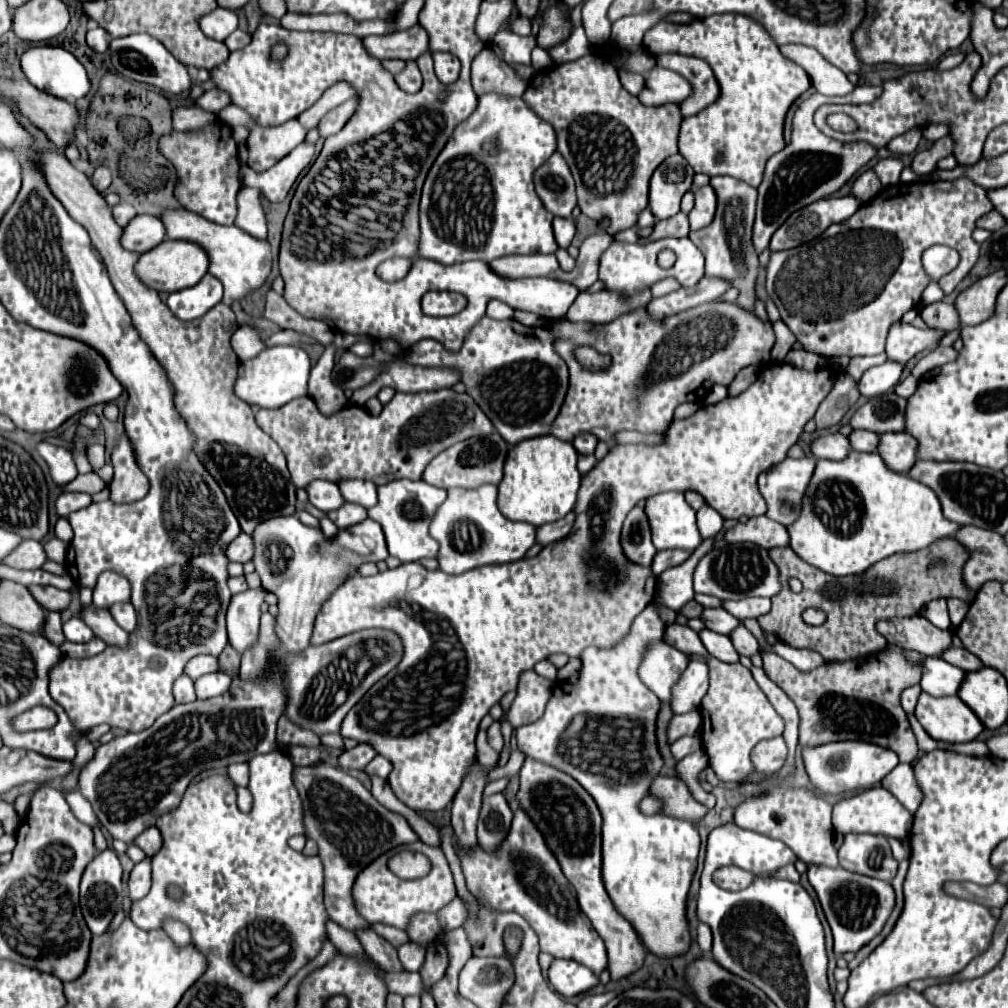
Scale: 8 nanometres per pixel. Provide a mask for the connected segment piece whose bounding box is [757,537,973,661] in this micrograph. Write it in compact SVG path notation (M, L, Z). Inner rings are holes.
M951 537L941 539L917 553L897 553L869 567L865 573L849 577L835 577L817 567L809 567L791 547L775 547L769 555L779 567L781 579L789 581L791 577L797 577L803 583L803 591L793 593L789 583L781 583L781 593L771 599L771 611L757 619L759 625L763 631L775 635L783 643L789 643L791 647L805 647L821 653L825 661L845 661L883 651L885 637L877 631L877 621L881 619L913 617L929 601L941 597L957 597L965 603L973 601L973 591L963 581L963 565L969 559L969 549ZM933 559L941 559L943 563L929 569ZM811 607L821 609L827 615L823 625L811 627L803 621L803 611Z

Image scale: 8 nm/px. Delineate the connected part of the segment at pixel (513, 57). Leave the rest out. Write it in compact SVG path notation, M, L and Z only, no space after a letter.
M513 3L513 11L509 15L509 19L505 19L505 23L499 27L497 35L493 37L493 51L499 59L503 59L505 63L513 63L513 65L531 65L531 49L537 45L535 37L521 37L517 33L513 33L509 29L511 21L519 17L517 5Z

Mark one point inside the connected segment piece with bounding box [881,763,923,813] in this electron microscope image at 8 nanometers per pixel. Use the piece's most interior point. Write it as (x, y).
(901, 782)

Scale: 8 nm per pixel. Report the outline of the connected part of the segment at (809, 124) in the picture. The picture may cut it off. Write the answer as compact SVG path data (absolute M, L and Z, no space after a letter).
M857 85L849 95L843 97L825 97L821 93L813 93L807 97L793 115L793 131L789 145L775 153L765 167L765 177L759 185L759 201L757 201L757 217L753 227L753 243L757 253L761 253L765 247L769 247L771 235L783 225L783 221L797 209L807 207L809 203L815 203L835 191L839 191L863 165L867 165L875 155L877 149L867 141L853 141L843 143L837 139L831 139L823 135L817 125L813 123L813 115L817 107L825 103L851 103L851 101L863 101L873 103L877 97L881 97L881 87L873 85Z

